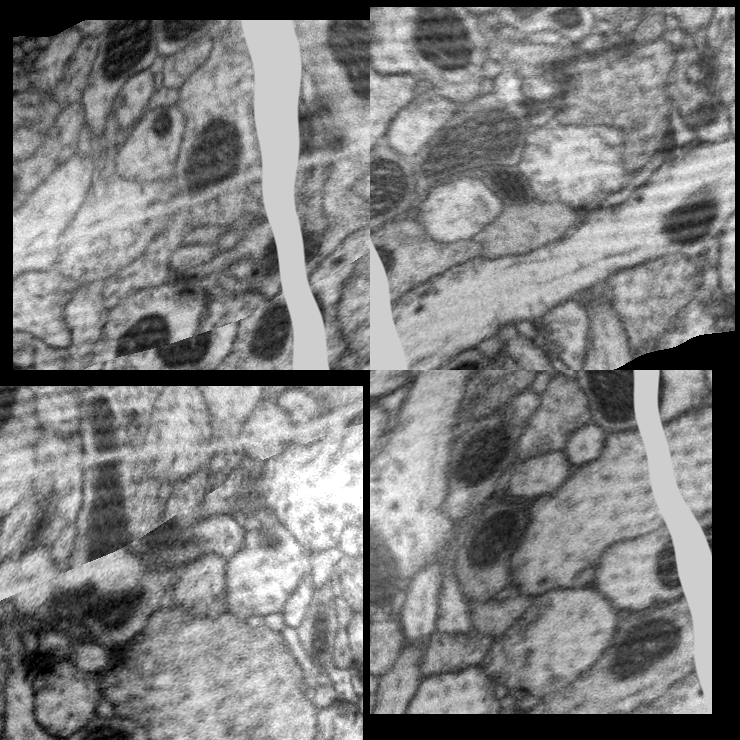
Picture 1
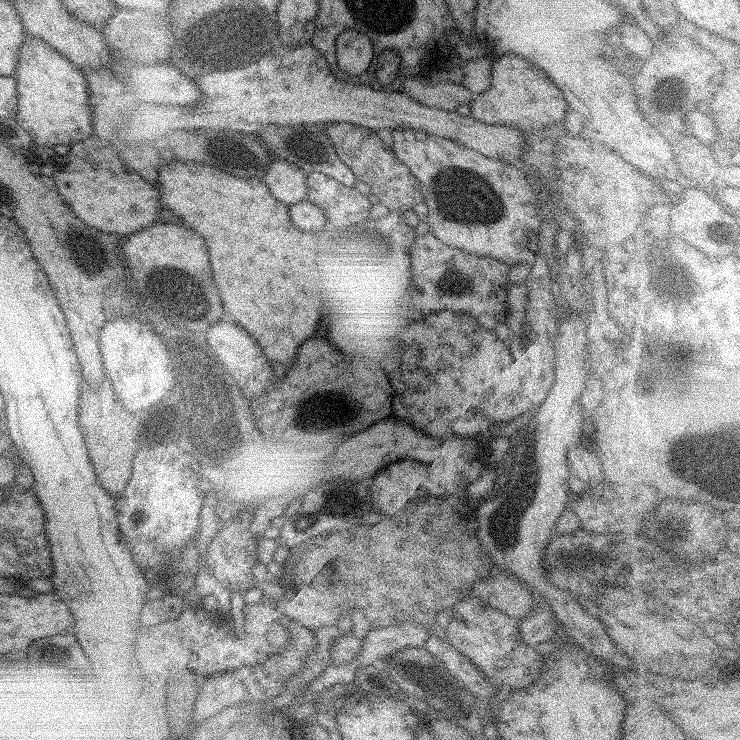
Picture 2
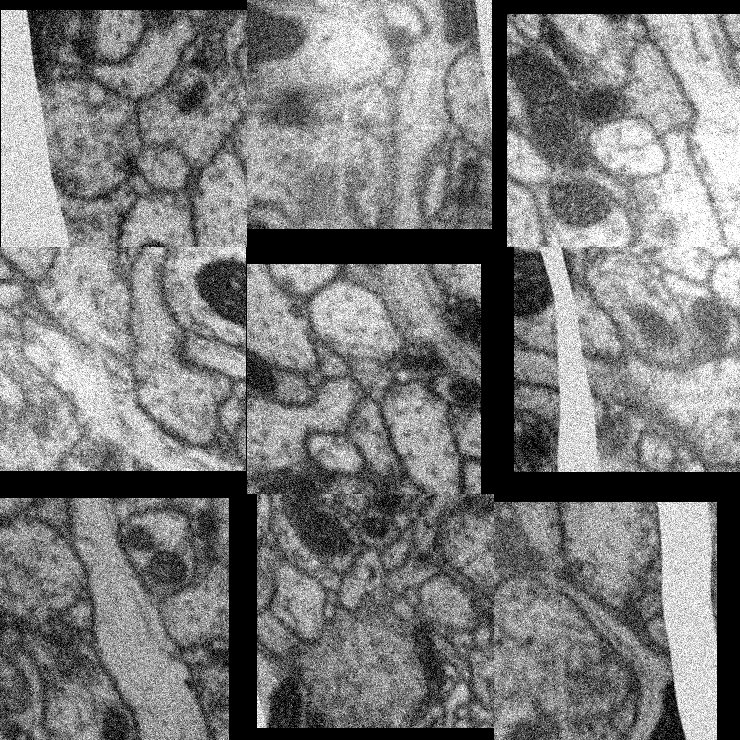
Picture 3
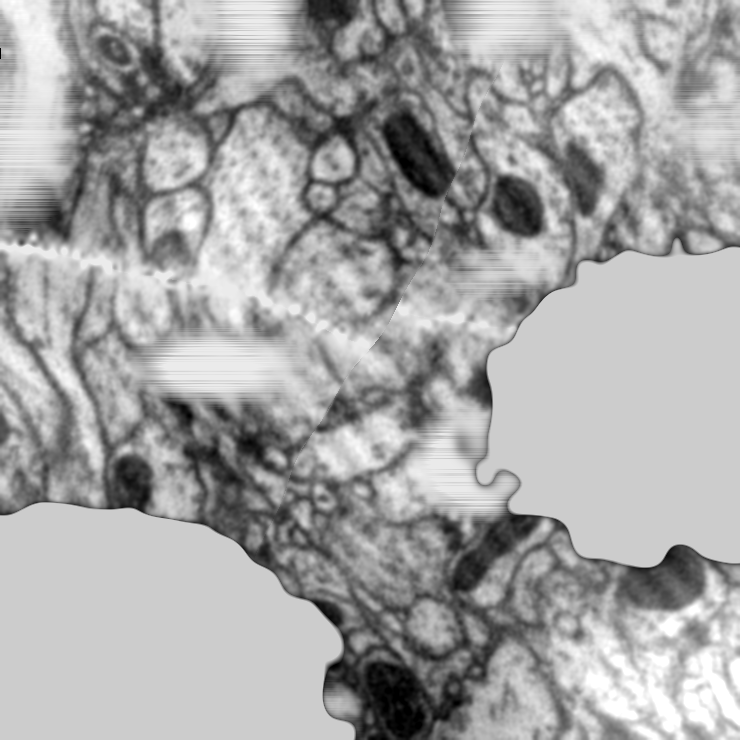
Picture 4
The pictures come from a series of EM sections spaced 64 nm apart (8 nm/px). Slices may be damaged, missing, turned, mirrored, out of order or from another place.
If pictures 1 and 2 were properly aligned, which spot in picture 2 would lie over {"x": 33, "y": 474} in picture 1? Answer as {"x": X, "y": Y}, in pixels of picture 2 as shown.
{"x": 626, "y": 485}

